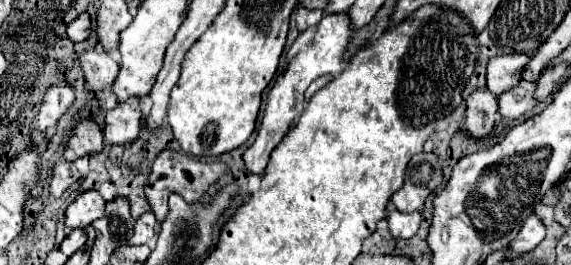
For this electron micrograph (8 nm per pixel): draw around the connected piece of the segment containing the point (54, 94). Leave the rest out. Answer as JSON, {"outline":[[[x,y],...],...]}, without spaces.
{"outline":[[[60,84],[60,86],[48,88],[44,102],[40,106],[40,112],[36,116],[36,122],[34,122],[34,130],[28,140],[30,148],[38,148],[42,142],[46,142],[48,126],[54,126],[58,118],[72,106],[72,102],[74,102],[74,90],[70,86]]]}

